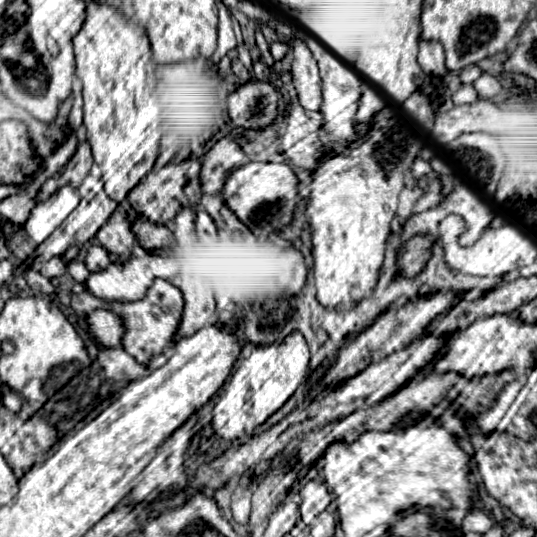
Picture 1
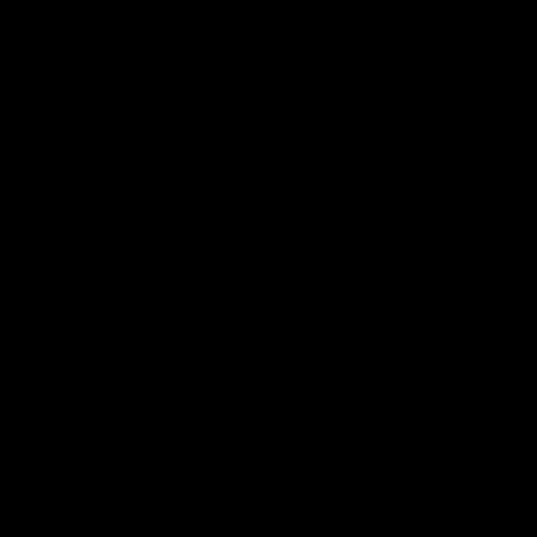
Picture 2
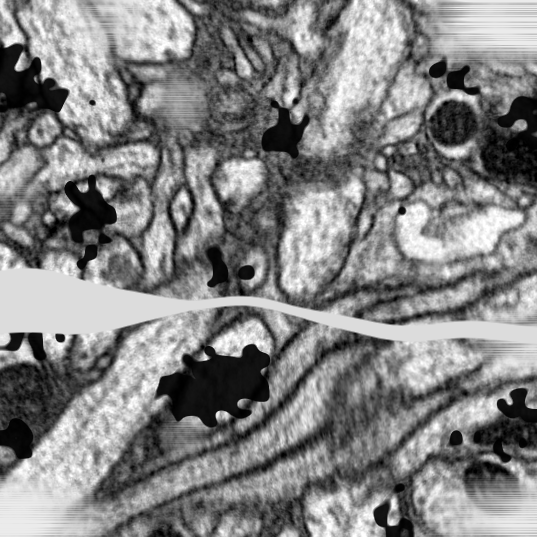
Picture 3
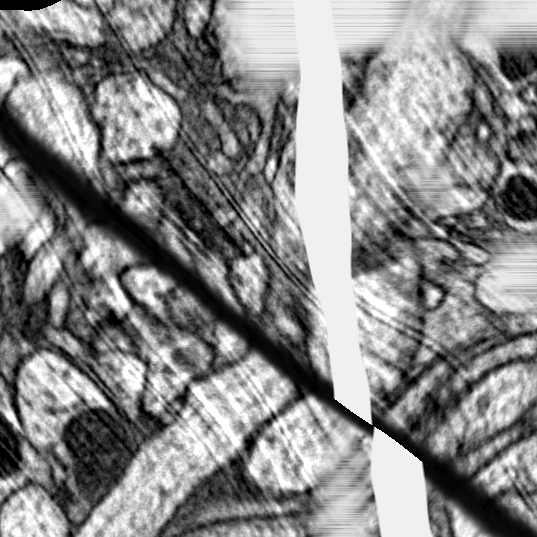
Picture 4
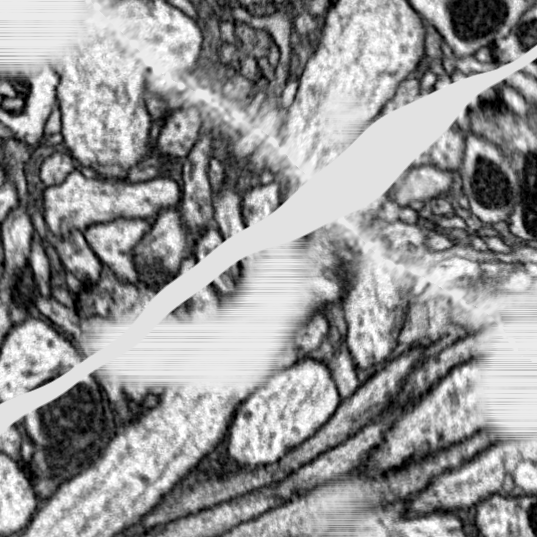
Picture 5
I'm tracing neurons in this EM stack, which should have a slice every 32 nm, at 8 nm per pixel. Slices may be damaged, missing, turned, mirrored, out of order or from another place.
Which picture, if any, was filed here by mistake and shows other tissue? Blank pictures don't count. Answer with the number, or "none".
none

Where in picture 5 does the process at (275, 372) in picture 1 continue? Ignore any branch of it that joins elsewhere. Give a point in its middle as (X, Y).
(294, 406)

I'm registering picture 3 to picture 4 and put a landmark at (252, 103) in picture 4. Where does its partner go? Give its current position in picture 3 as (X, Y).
(266, 39)

